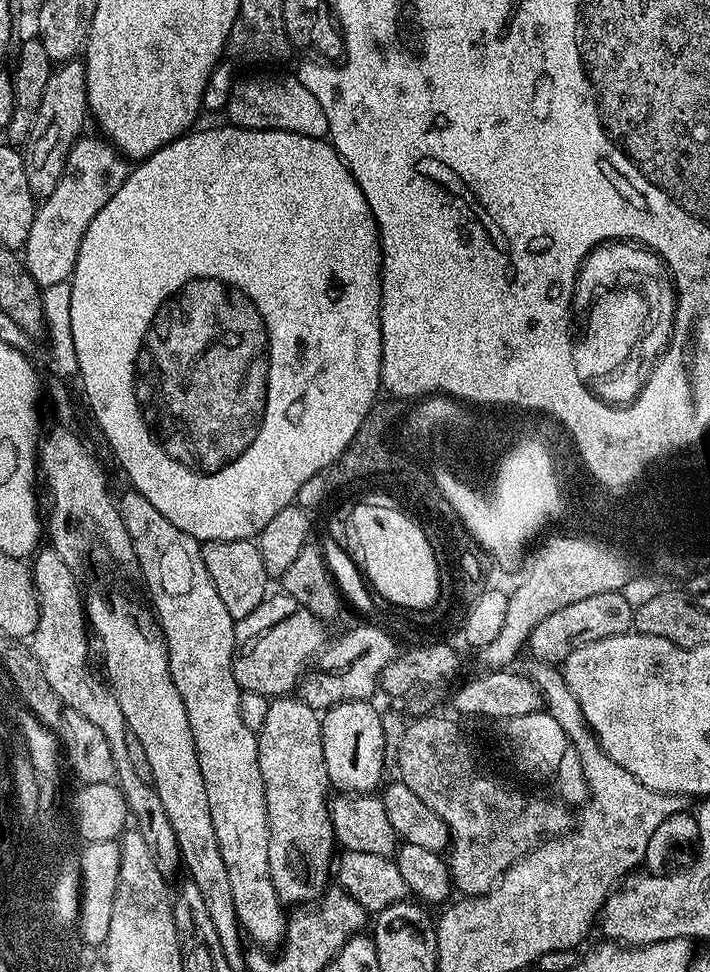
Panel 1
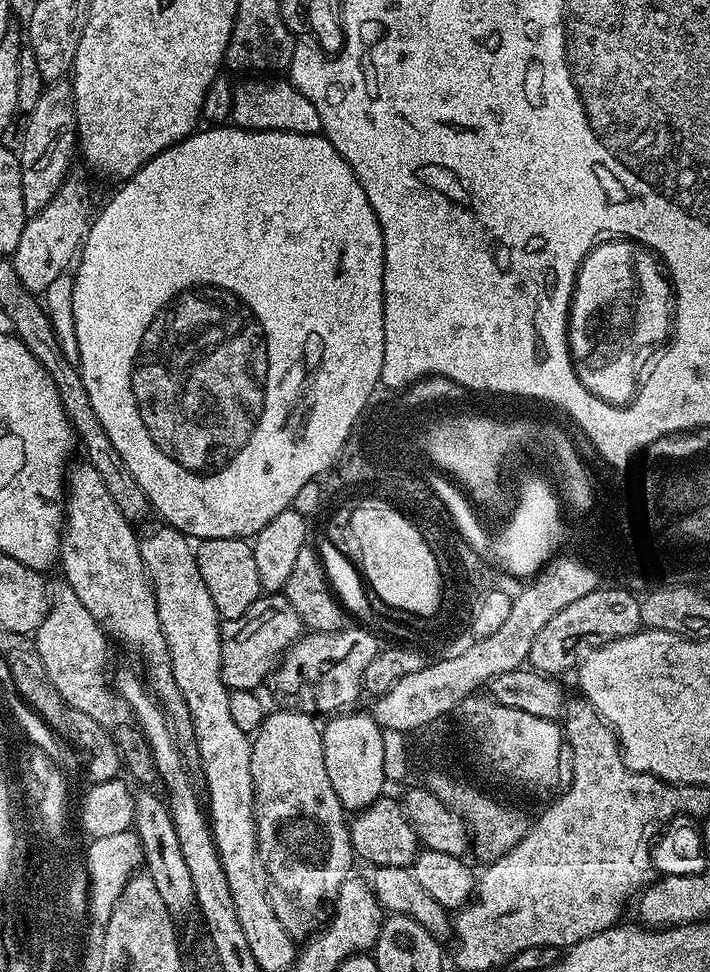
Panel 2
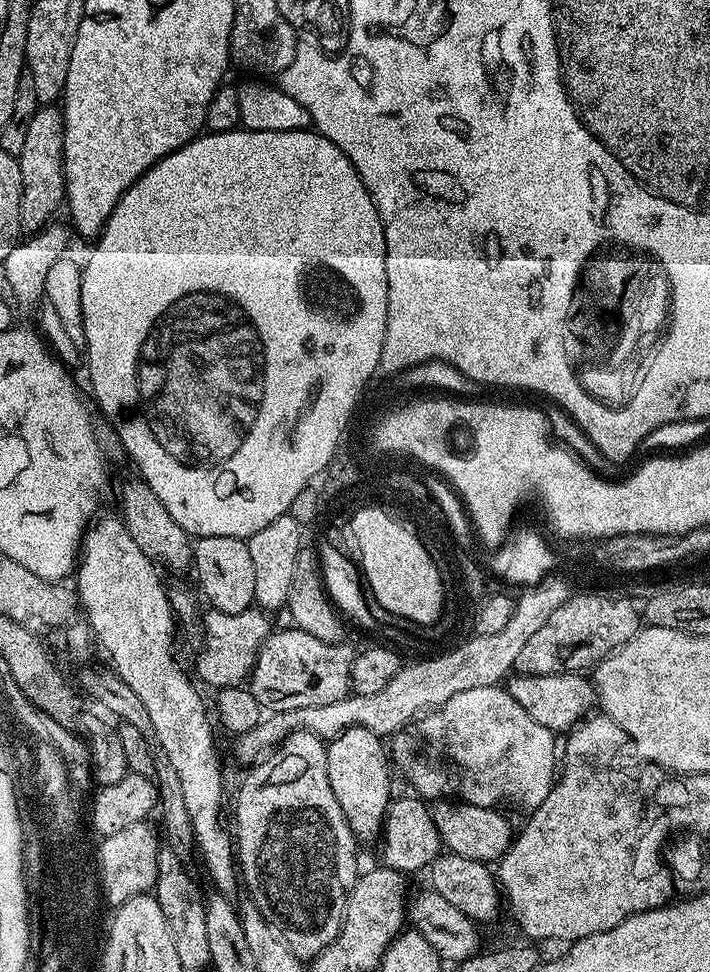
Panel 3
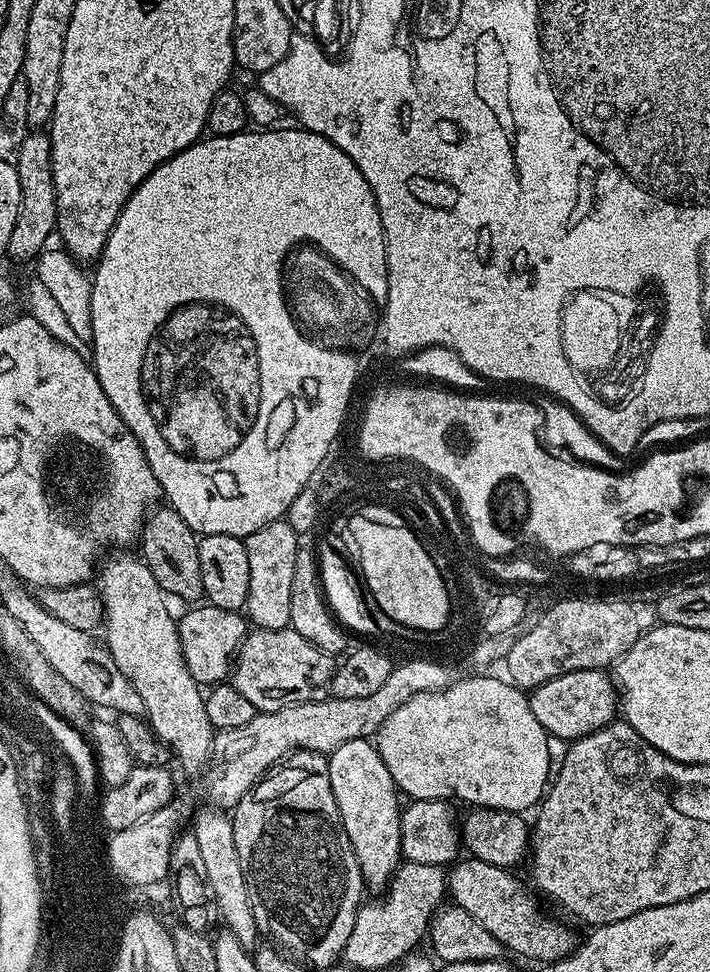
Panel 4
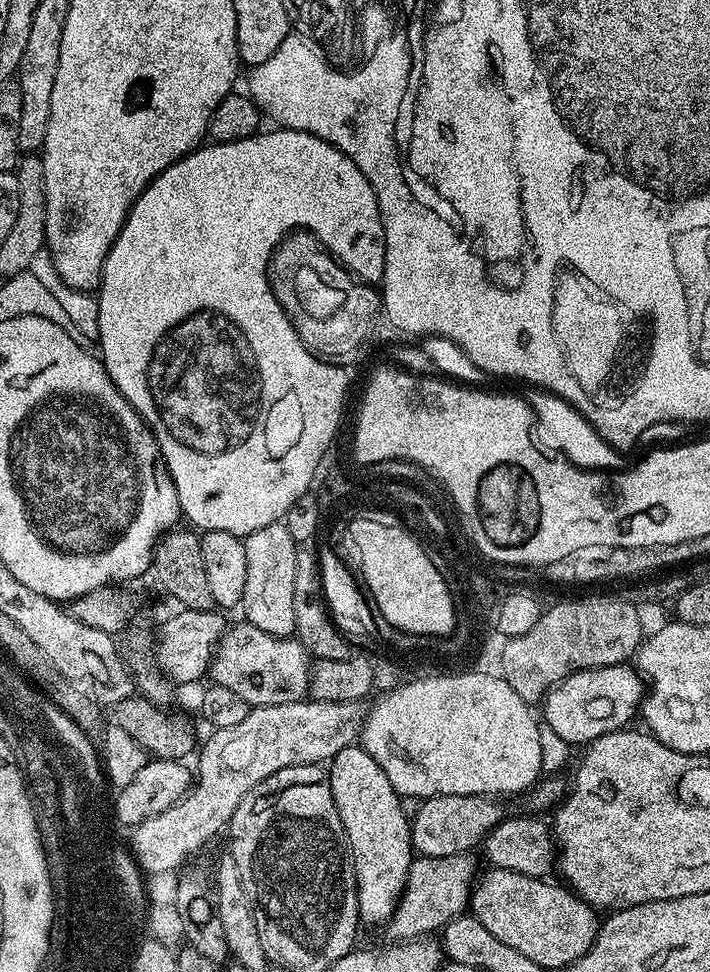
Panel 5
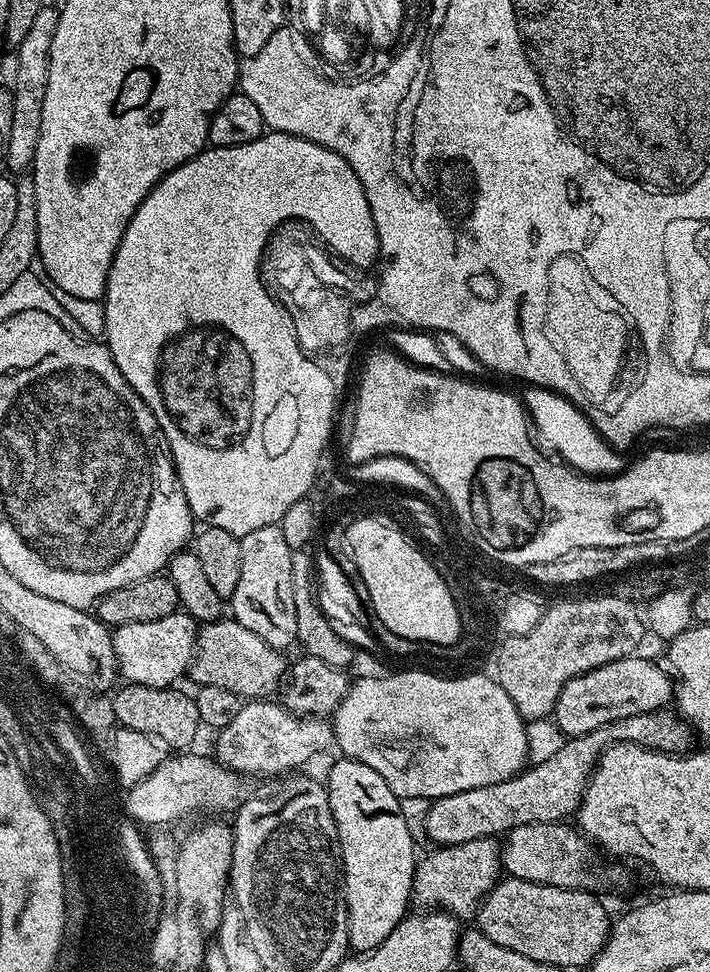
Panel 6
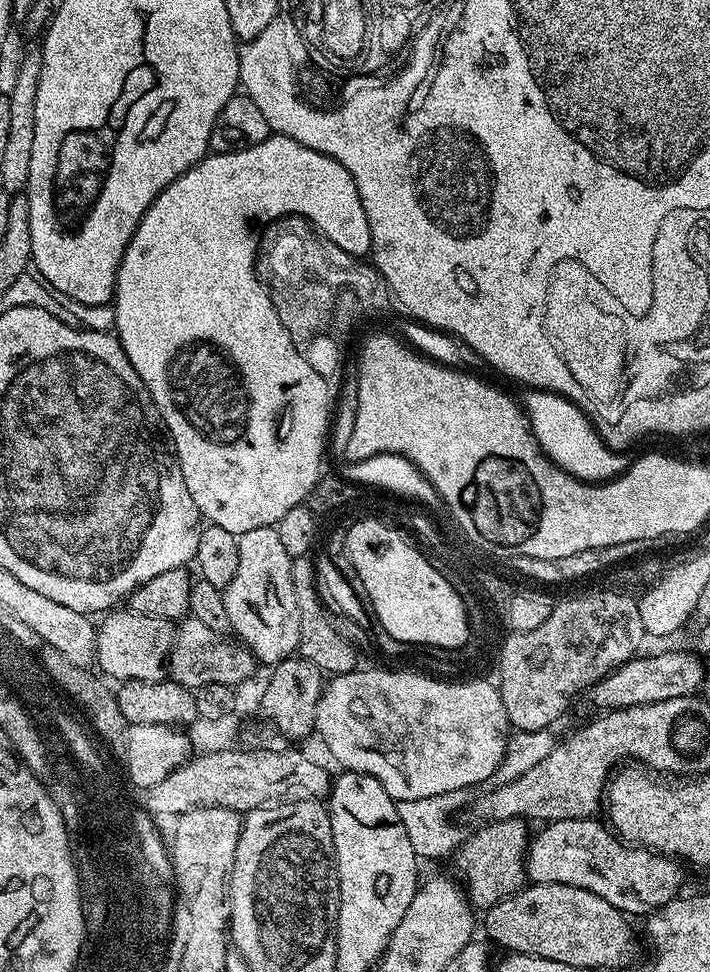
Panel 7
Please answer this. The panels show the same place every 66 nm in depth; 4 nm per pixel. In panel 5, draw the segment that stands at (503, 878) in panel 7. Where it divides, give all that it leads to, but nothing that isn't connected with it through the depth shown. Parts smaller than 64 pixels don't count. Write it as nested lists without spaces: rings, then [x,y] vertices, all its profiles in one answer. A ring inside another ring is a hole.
[[[417,855],[413,859],[408,871],[408,881],[404,892],[396,904],[396,911],[392,913],[391,920],[386,925],[386,931],[392,935],[391,939],[396,942],[418,940],[432,934],[432,931],[443,929],[444,925],[455,916],[465,915],[469,911],[472,898],[474,881],[477,879],[476,864],[471,855],[447,856],[446,858],[430,858],[429,856]]]

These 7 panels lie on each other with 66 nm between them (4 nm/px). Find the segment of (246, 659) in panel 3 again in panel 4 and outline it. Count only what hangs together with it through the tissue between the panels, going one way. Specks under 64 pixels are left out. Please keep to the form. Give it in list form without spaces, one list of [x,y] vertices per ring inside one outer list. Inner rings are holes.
[[[207,602],[189,608],[192,609],[184,617],[179,617],[178,627],[184,661],[190,674],[201,686],[215,686],[227,681],[234,667],[236,651],[250,631],[249,621],[240,612],[222,610]]]

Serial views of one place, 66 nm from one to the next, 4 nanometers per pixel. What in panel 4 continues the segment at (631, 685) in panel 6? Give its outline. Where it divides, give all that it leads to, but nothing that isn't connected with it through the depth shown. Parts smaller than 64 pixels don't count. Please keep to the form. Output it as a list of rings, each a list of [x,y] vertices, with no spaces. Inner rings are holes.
[[[579,668],[577,672],[567,672],[561,676],[555,676],[547,680],[545,684],[539,684],[537,688],[531,689],[530,695],[527,697],[527,704],[534,714],[534,718],[538,718],[538,722],[549,736],[557,736],[567,742],[577,740],[579,736],[596,732],[597,729],[611,724],[617,719],[618,692],[614,687],[613,677],[604,675],[608,674],[598,668]]]

